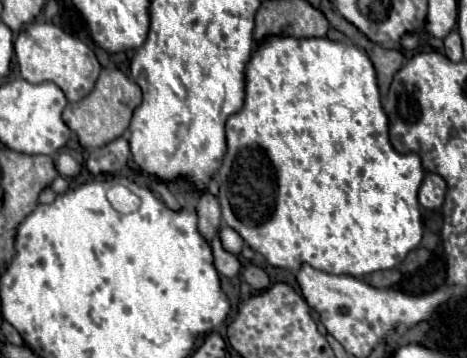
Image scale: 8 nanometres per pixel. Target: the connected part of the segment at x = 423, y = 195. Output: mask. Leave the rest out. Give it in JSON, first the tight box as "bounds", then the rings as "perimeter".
{"bounds":[417,173,447,209],"perimeter":[[[427,173],[419,187],[417,199],[425,209],[439,209],[445,201],[445,191],[447,183],[443,181],[443,177],[439,177],[437,173]]]}

